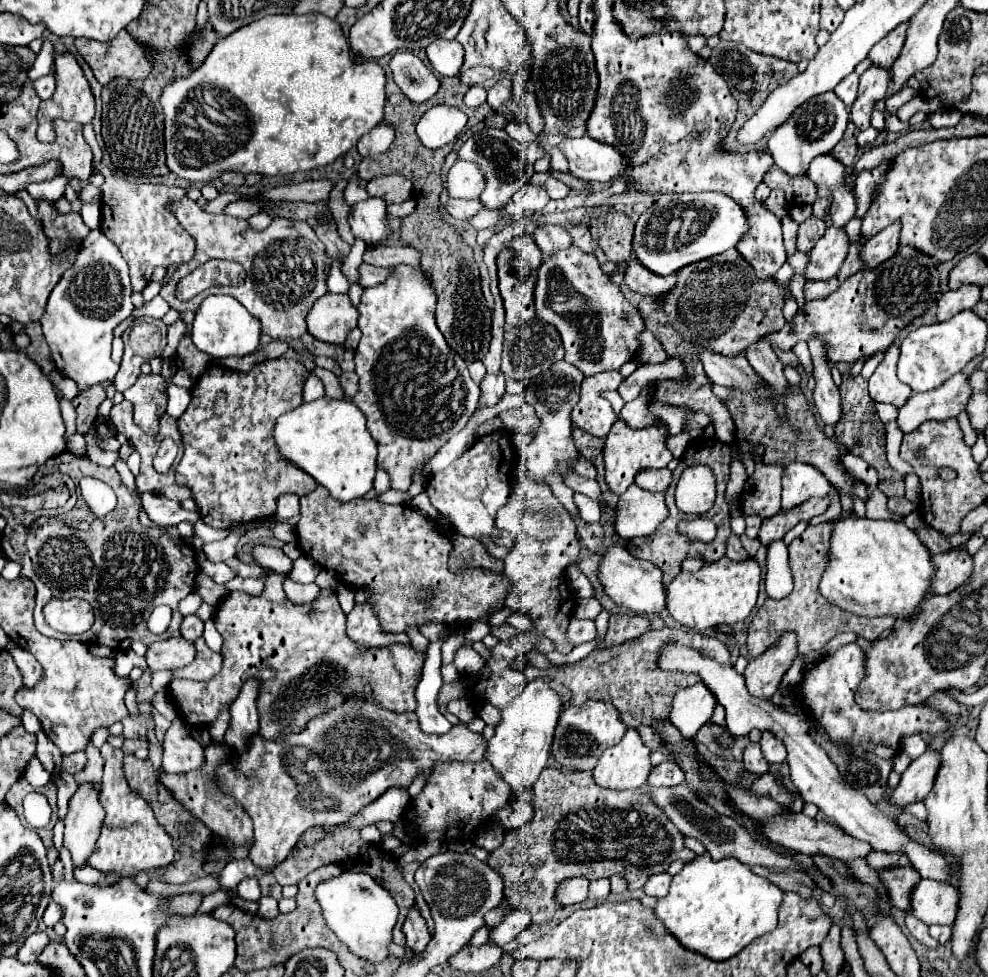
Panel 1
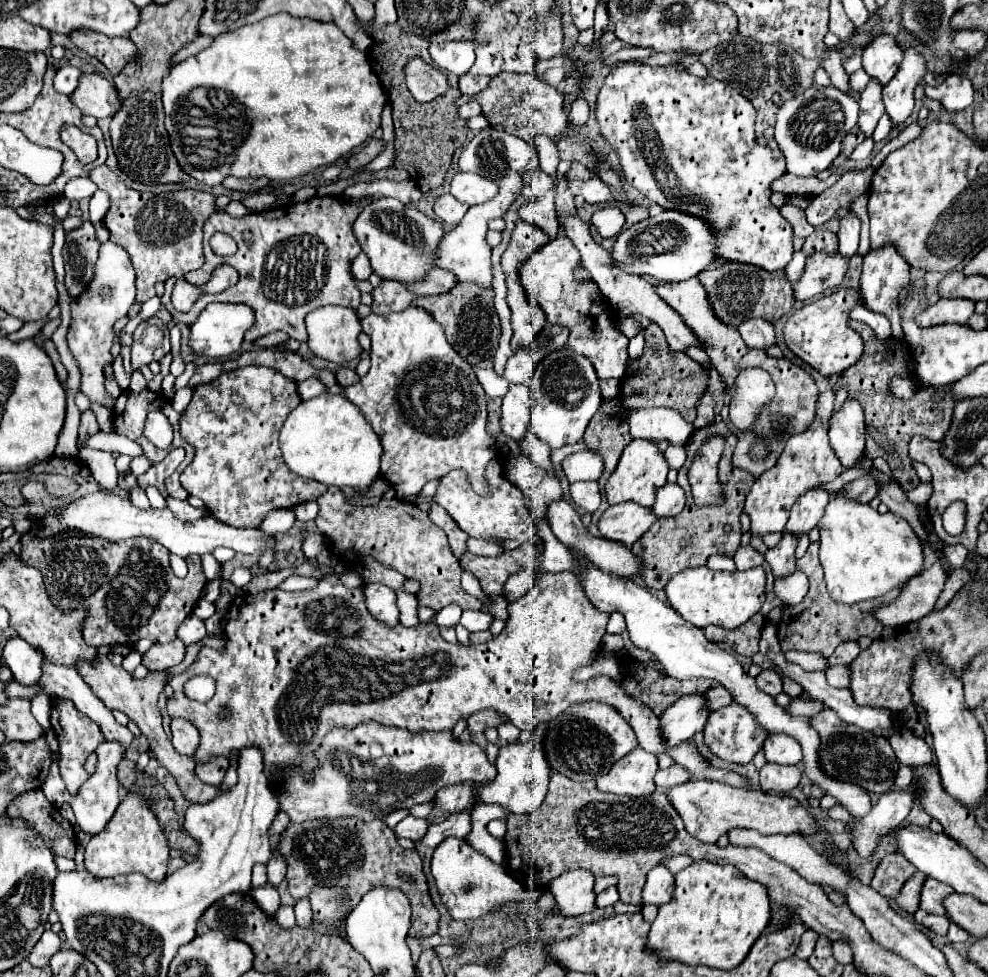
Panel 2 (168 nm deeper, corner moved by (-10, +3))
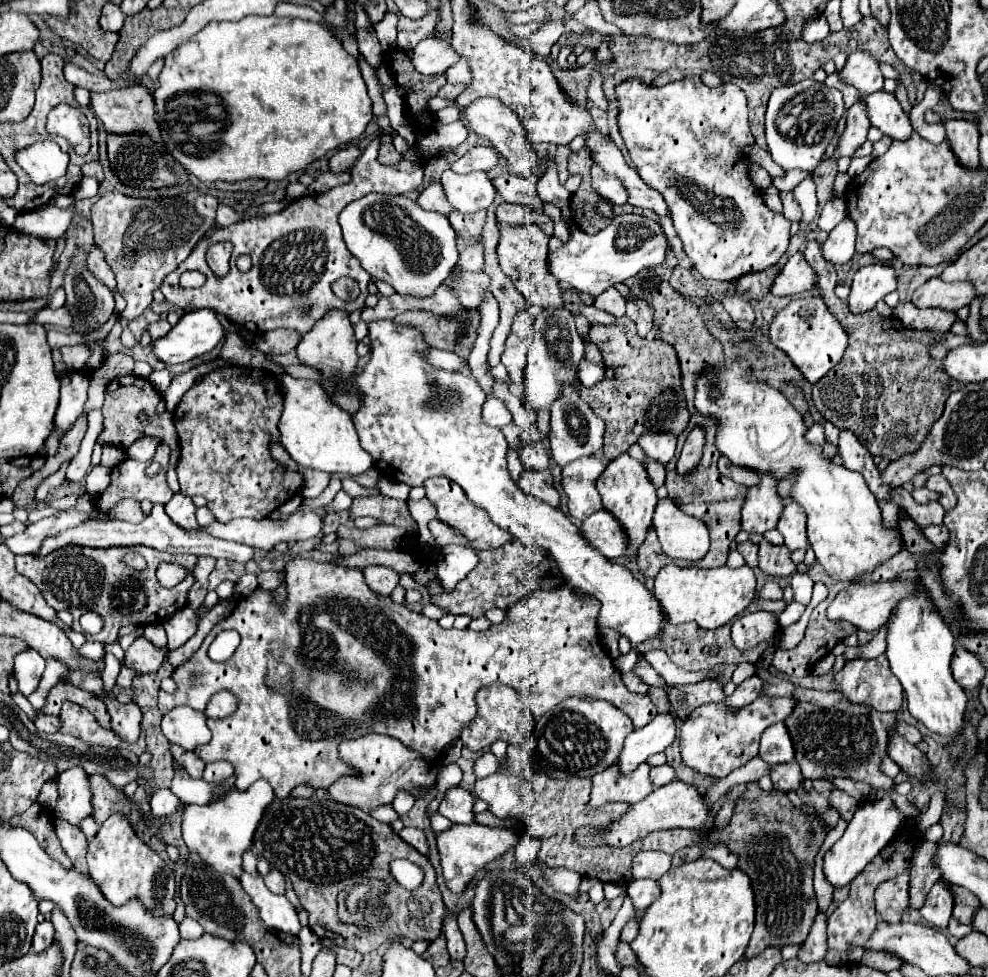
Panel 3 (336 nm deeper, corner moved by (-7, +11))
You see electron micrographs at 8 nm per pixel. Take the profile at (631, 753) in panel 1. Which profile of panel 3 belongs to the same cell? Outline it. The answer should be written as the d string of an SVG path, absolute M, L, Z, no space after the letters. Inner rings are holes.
M641 764L633 774L623 776L615 766L593 776L593 790L587 808L595 810L611 802L635 804L653 792L649 780L649 764Z

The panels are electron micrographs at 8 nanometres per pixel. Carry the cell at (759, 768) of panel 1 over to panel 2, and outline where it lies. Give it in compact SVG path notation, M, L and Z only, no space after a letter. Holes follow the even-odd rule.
M766 762L764 768L760 770L760 788L764 792L792 790L798 786L800 778L802 778L802 772L796 766L778 766L778 764Z

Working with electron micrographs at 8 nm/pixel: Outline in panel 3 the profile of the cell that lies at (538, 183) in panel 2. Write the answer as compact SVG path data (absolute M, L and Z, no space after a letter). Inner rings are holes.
M479 98L479 100L471 102L469 106L463 108L463 120L467 122L469 130L473 130L477 136L485 138L491 146L495 146L507 158L507 168L509 168L511 174L521 176L521 178L527 178L535 170L539 170L539 162L537 162L539 158L527 146L527 138L525 138L525 132L523 132L523 126L521 126L519 118L501 100L495 100L495 98Z

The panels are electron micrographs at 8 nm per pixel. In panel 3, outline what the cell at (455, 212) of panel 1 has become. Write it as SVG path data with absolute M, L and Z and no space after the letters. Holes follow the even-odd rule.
M439 182L435 184L429 184L417 198L417 204L423 208L423 210L431 210L431 212L439 212L439 214L449 214L453 208L449 206L447 198L445 198L445 192L441 188Z

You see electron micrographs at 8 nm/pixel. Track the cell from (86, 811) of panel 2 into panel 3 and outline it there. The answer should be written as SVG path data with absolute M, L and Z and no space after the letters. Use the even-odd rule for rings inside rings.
M105 696L103 704L107 706L107 712L111 716L111 724L113 724L115 734L121 736L121 740L135 742L141 732L141 720L143 720L141 708L135 702L121 704L113 696Z

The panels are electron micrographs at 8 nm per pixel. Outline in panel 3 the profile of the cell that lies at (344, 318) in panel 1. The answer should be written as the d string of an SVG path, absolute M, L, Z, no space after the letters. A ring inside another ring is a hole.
M331 310L323 320L319 320L311 332L307 332L299 346L297 346L297 358L301 364L315 368L321 372L323 390L331 396L331 400L349 412L353 416L359 410L359 388L355 388L355 374L357 374L357 352L355 352L357 340L353 334L353 326L349 322L349 314L341 310ZM337 382L337 386L333 386Z

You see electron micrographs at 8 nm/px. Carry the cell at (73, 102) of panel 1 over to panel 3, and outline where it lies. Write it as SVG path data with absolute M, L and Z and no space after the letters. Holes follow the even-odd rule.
M133 86L133 88L117 88L105 94L91 94L91 108L95 116L103 122L105 132L109 134L147 134L155 144L159 144L159 150L165 152L165 144L159 134L159 126L155 122L155 108L153 108L153 96L145 86Z

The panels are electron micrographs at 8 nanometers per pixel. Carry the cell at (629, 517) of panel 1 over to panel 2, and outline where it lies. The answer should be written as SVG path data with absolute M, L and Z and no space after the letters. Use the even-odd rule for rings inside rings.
M628 500L616 506L608 506L598 522L598 528L604 538L632 546L638 538L646 534L646 530L650 530L654 520L656 516L652 510Z

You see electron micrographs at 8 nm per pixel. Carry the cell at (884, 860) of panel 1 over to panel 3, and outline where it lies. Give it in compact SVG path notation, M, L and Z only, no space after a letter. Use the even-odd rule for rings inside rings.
M903 872L897 878L883 882L875 892L877 914L889 924L901 922L901 916L909 908L909 874Z

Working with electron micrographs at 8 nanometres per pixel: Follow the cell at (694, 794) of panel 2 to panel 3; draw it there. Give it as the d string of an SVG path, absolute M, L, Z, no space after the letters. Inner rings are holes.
M671 782L665 784L663 788L655 788L647 798L643 798L637 804L631 804L629 810L613 820L611 824L605 826L579 826L573 834L575 842L583 848L599 848L599 846L609 846L609 848L623 848L635 840L645 838L651 832L659 830L673 830L673 828L699 828L707 816L711 816L713 810L709 810L707 804L703 804L703 796L689 784L685 782Z

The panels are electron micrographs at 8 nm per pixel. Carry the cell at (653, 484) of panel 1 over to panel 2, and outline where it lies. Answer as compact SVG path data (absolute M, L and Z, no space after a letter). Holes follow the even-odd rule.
M666 482L656 492L656 500L654 500L654 508L652 508L654 514L660 518L676 516L678 512L682 512L682 496L684 496L684 490L676 482Z

